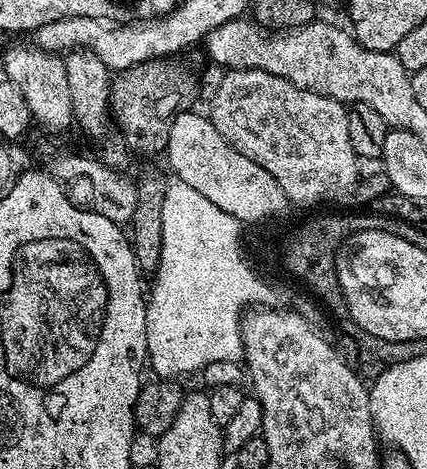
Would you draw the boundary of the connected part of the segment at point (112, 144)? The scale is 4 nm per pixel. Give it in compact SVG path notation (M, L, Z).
M72 49L70 53L63 57L65 63L65 75L69 75L69 95L73 102L73 115L75 116L74 124L79 125L79 129L91 141L99 144L97 156L104 165L110 165L113 169L122 170L123 164L127 161L129 150L126 142L118 132L113 131L113 118L111 112L111 83L113 78L112 70L105 67L105 63L101 63L101 59L97 59L97 55L93 55L91 49Z

